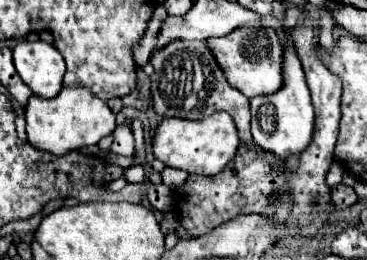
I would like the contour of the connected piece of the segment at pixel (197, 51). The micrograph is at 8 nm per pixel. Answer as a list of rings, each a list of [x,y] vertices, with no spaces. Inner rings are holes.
[[[204,40],[170,42],[166,48],[156,52],[156,56],[152,58],[152,66],[154,74],[150,76],[150,92],[152,92],[152,108],[156,114],[198,120],[214,112],[228,112],[242,140],[244,142],[250,140],[250,100],[228,84],[224,72],[216,64]]]

